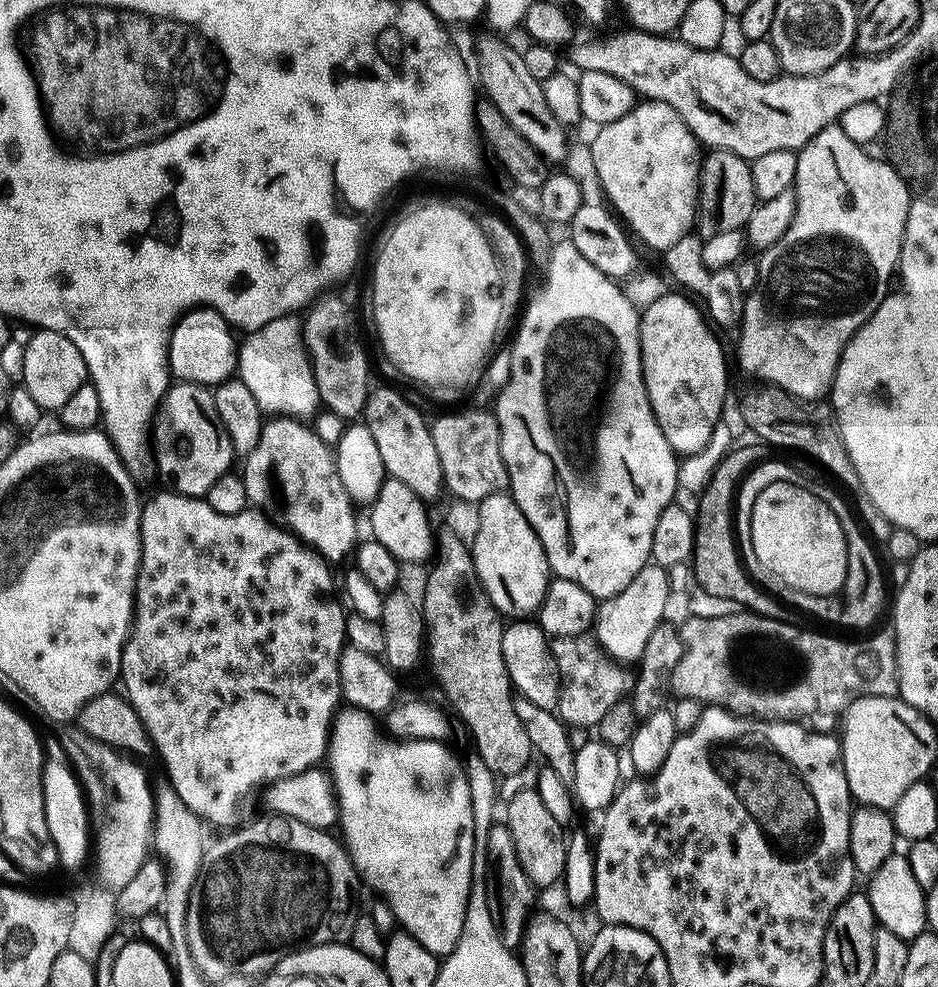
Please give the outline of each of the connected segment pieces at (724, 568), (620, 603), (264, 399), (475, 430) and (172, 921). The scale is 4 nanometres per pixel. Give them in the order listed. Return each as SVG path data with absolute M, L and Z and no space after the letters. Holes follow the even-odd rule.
M737 447L730 451L724 460L712 469L708 484L698 496L700 509L696 512L696 527L694 527L696 543L690 568L695 575L700 577L704 588L717 595L732 593L740 575L743 574L736 572L736 568L732 568L732 564L728 564L728 552L737 552L734 535L734 505L738 499L736 487L742 484L753 467L752 455L754 452L751 448Z
M649 562L636 575L634 582L630 582L626 590L620 592L615 600L603 605L602 611L596 618L594 633L596 632L597 642L605 648L603 651L611 659L617 662L642 661L643 651L646 649L650 634L656 626L664 622L663 611L670 591L668 576L669 573L665 569Z
M282 319L275 320L274 322L268 324L265 330L258 332L257 334L251 335L245 344L241 343L238 348L238 377L240 376L240 380L244 383L243 391L247 393L248 396L251 397L251 400L256 405L257 409L261 413L269 412L267 415L272 418L288 418L284 416L293 416L292 420L296 422L308 422L313 419L317 415L318 405L320 404L320 392L316 388L316 373L314 371L313 361L310 359L309 353L306 351L305 341L300 338L299 334L295 332L296 324L295 319Z
M491 411L488 412L452 412L449 416L440 416L436 421L430 425L430 431L432 433L432 441L434 442L434 446L438 450L438 458L440 459L440 465L442 466L442 474L444 475L444 488L447 491L452 491L454 495L457 496L460 500L465 500L465 505L468 506L476 506L483 502L490 494L494 494L495 492L503 492L508 488L508 471L506 470L506 466L502 462L502 450L500 449L500 425L496 422L496 417L493 415ZM460 428L472 428L468 433L465 434L464 437L460 440Z
M161 776L157 781L153 781L152 789L152 810L156 816L154 846L159 859L165 864L168 875L164 895L166 910L163 909L162 915L171 930L176 928L176 922L180 918L185 918L190 890L202 870L204 860L198 856L198 822L194 820L194 813L182 802L181 796L174 790L171 780L166 776Z

